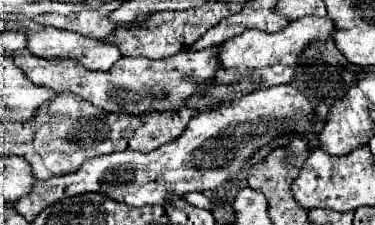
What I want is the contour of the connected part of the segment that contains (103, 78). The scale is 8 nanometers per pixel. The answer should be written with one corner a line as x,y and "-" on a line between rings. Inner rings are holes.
206,47
202,51
184,49
178,55
170,55
166,59
142,59
142,57
124,57
110,71
90,71
84,69
76,59
42,59
26,49
18,51
16,63
28,75
32,83
46,85
58,93
72,91
82,99
102,107
110,113
126,113
126,115
144,115
150,111
178,111
184,107
186,99
190,99
198,87
210,85
218,71
218,51
220,47

